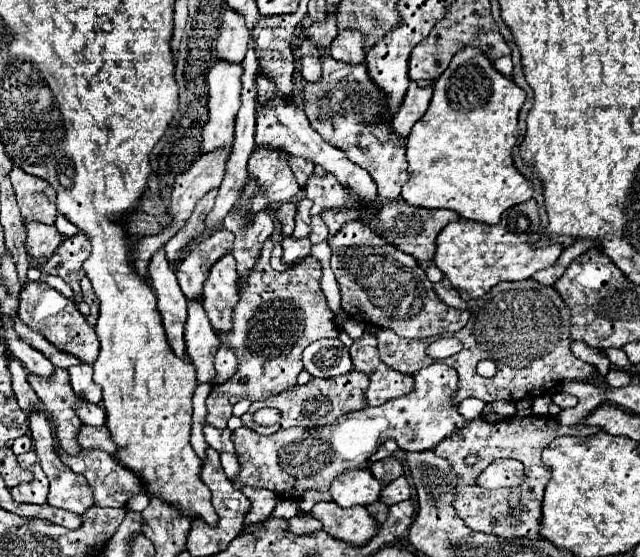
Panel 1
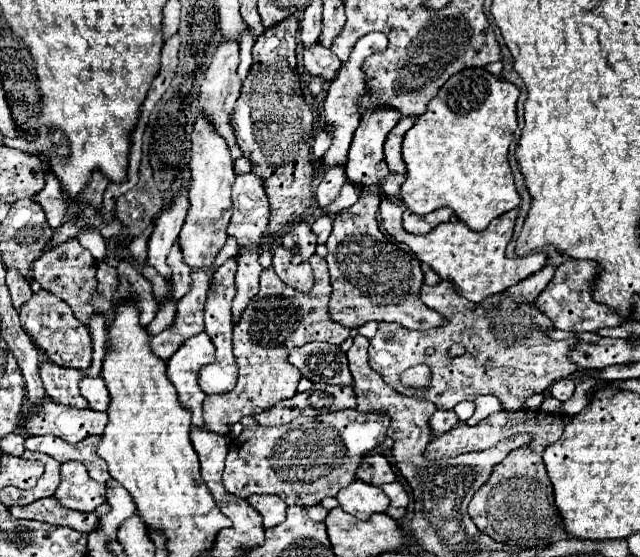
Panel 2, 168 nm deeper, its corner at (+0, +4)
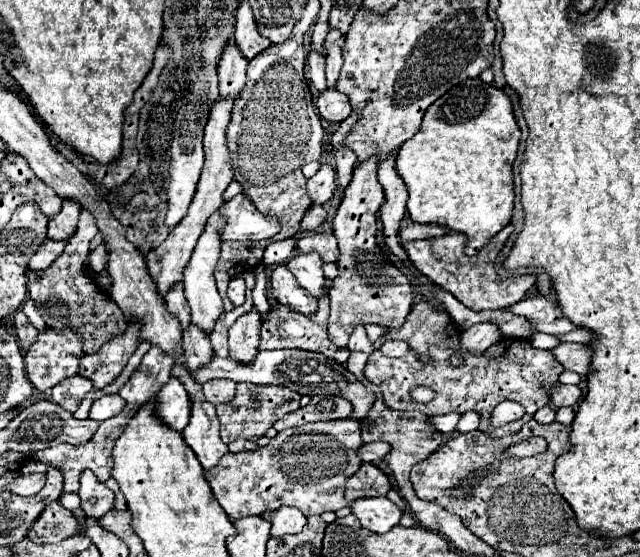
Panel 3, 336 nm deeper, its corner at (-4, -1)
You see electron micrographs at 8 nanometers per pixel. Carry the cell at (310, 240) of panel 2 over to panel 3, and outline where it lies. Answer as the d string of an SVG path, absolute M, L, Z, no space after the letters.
M296 252L292 256L292 260L286 262L290 272L296 276L296 280L300 282L300 286L304 286L310 294L314 294L316 298L322 294L322 286L324 286L324 272L322 272L322 258L316 252Z

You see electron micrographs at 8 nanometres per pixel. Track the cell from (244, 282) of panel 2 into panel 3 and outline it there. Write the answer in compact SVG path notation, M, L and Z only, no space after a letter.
M256 306L248 312L242 314L228 332L230 340L230 358L238 362L252 362L252 358L258 352L258 342L260 342L260 312Z

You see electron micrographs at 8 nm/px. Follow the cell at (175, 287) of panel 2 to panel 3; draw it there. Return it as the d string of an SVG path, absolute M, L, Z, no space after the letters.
M176 282L168 292L166 292L166 306L170 310L170 314L176 314L182 328L190 324L190 306L184 298L184 284L182 282Z

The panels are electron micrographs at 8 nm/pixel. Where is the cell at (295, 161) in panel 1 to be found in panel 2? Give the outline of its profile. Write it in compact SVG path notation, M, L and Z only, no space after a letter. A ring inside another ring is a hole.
M306 6L278 23L272 29L266 29L252 49L254 65L250 67L248 77L244 79L242 93L232 109L232 129L242 149L242 155L250 161L252 173L264 173L264 191L270 203L270 218L264 236L280 233L286 225L300 221L304 211L314 201L312 175L314 167L310 163L310 147L314 137L314 115L310 105L304 99L298 71L296 71L296 33L299 31L299 12ZM280 149L288 153L288 161L272 165L268 153Z

